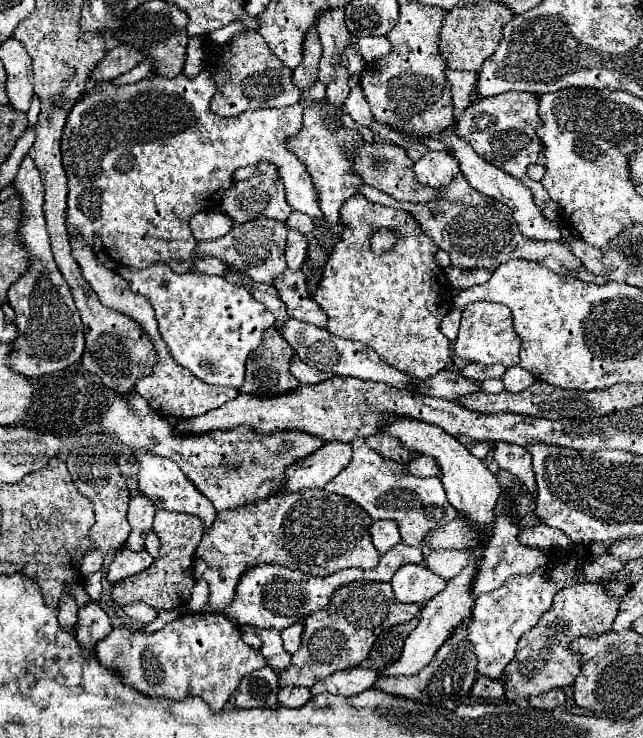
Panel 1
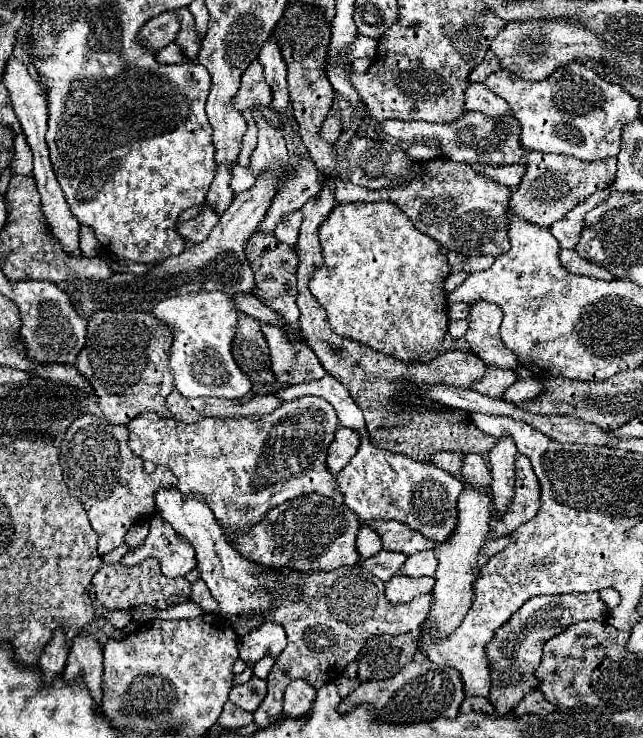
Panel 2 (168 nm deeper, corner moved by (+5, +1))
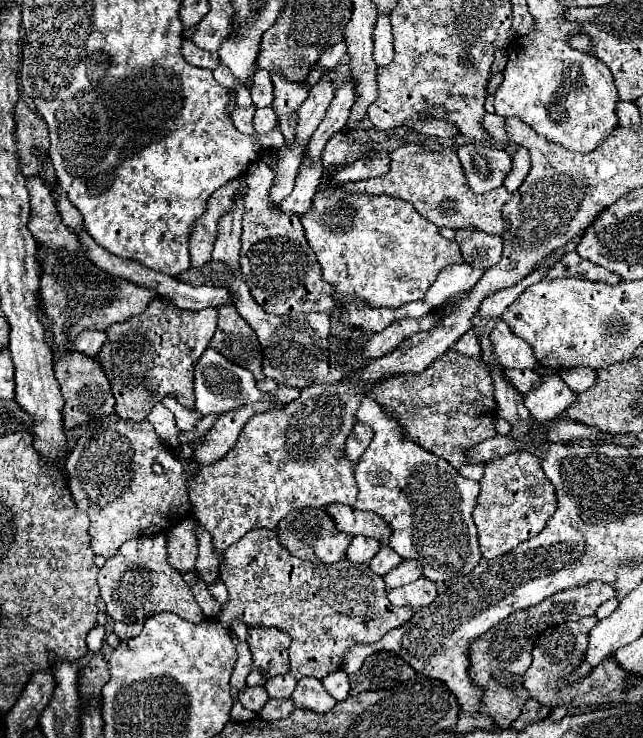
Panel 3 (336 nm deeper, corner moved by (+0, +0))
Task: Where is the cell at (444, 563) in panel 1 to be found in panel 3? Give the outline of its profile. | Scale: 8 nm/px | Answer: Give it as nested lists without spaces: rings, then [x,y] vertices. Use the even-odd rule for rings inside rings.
[[[401,561],[395,569],[383,575],[383,581],[387,589],[395,589],[395,587],[413,583],[419,577],[421,577],[421,565],[417,565],[417,561]]]

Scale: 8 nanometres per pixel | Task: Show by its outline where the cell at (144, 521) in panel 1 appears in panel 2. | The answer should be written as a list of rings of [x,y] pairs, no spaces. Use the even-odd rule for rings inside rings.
[[[121,544],[112,552],[101,556],[102,561],[106,564],[118,563],[122,556],[124,556],[129,551],[128,544]]]

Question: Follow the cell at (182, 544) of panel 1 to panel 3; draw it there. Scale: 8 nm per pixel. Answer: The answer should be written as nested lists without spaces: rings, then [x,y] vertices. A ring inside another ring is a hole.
[[[161,533],[125,541],[117,549],[117,555],[107,559],[105,565],[99,569],[99,589],[101,599],[107,607],[107,615],[113,621],[143,623],[147,617],[165,611],[171,611],[191,623],[201,623],[205,619],[201,607],[193,599],[191,587],[183,581],[181,573],[177,573],[177,569],[169,565],[165,537]]]

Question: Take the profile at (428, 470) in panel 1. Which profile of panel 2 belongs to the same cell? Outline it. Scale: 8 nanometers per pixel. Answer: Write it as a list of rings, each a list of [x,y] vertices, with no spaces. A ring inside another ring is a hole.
[[[436,452],[436,454],[432,454],[430,464],[436,464],[438,468],[446,470],[452,476],[460,476],[462,452]]]

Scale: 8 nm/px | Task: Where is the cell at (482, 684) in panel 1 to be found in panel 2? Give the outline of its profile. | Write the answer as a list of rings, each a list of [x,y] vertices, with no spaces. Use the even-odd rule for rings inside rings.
[[[470,696],[470,698],[466,698],[466,700],[462,702],[460,712],[472,712],[472,710],[476,710],[476,712],[486,712],[486,714],[494,714],[494,708],[492,708],[490,700],[488,700],[488,698],[482,698],[482,696]]]

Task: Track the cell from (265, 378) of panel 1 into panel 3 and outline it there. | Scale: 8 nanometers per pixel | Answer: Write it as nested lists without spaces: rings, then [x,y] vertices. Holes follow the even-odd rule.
[[[233,305],[219,307],[217,331],[209,347],[223,353],[223,357],[233,361],[235,365],[249,369],[257,381],[265,377],[261,373],[261,345],[253,329],[237,315]]]

